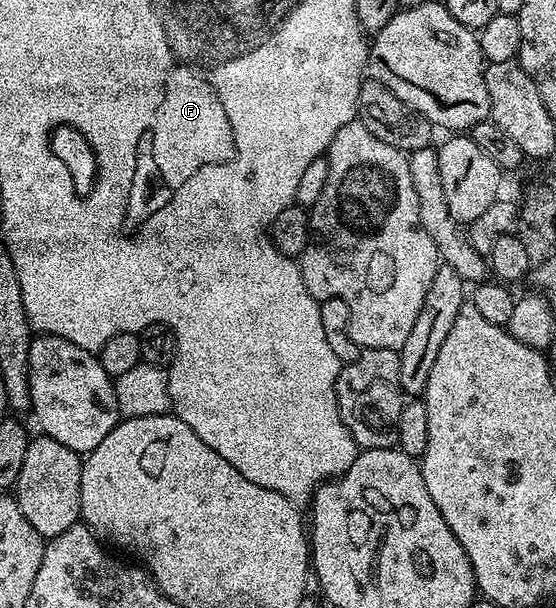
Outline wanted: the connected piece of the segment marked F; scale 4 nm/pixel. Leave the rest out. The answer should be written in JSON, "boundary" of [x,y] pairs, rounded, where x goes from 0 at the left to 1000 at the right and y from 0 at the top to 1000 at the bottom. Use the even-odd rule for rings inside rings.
{"boundary":[[[342,105],[324,107],[308,120],[295,151],[281,171],[273,214],[268,234],[275,245],[275,265],[282,273],[284,288],[309,314],[326,311],[338,301],[340,293],[360,281],[390,278],[392,275],[414,273],[424,263],[430,250],[424,222],[419,219],[421,207],[414,204],[415,189],[405,186],[396,166],[392,145],[385,135],[372,128],[371,122],[358,118]]]}

